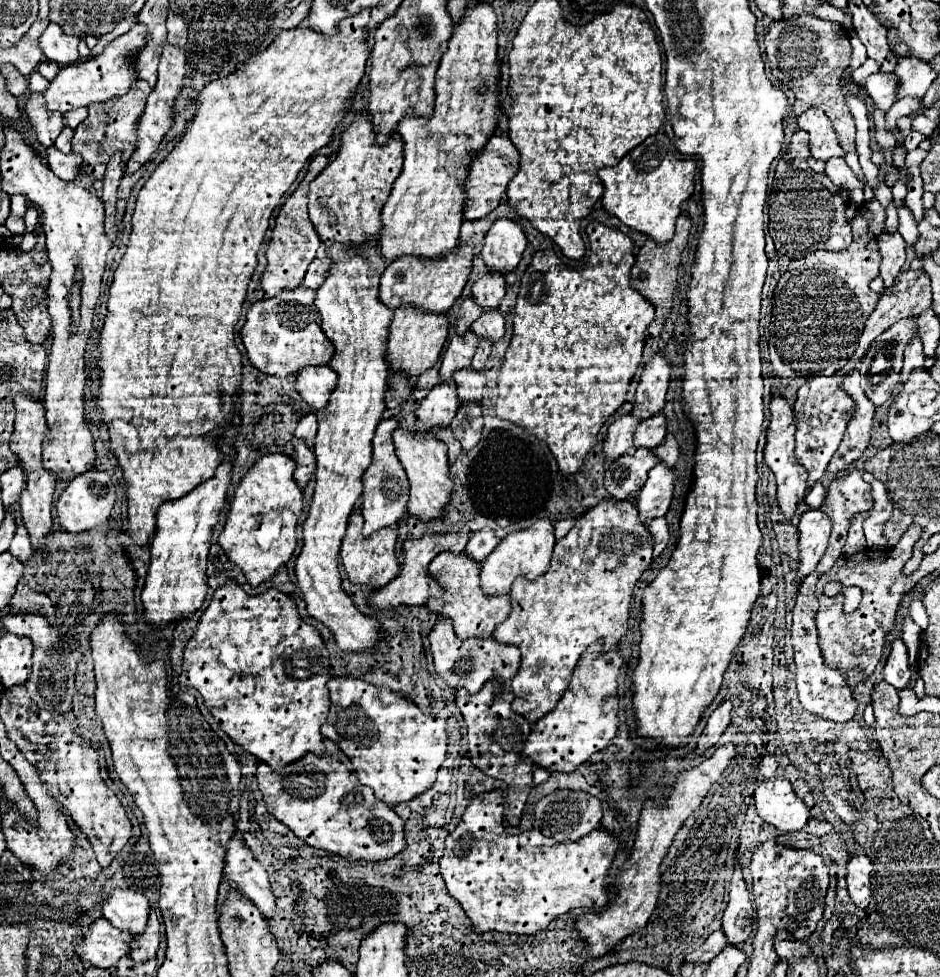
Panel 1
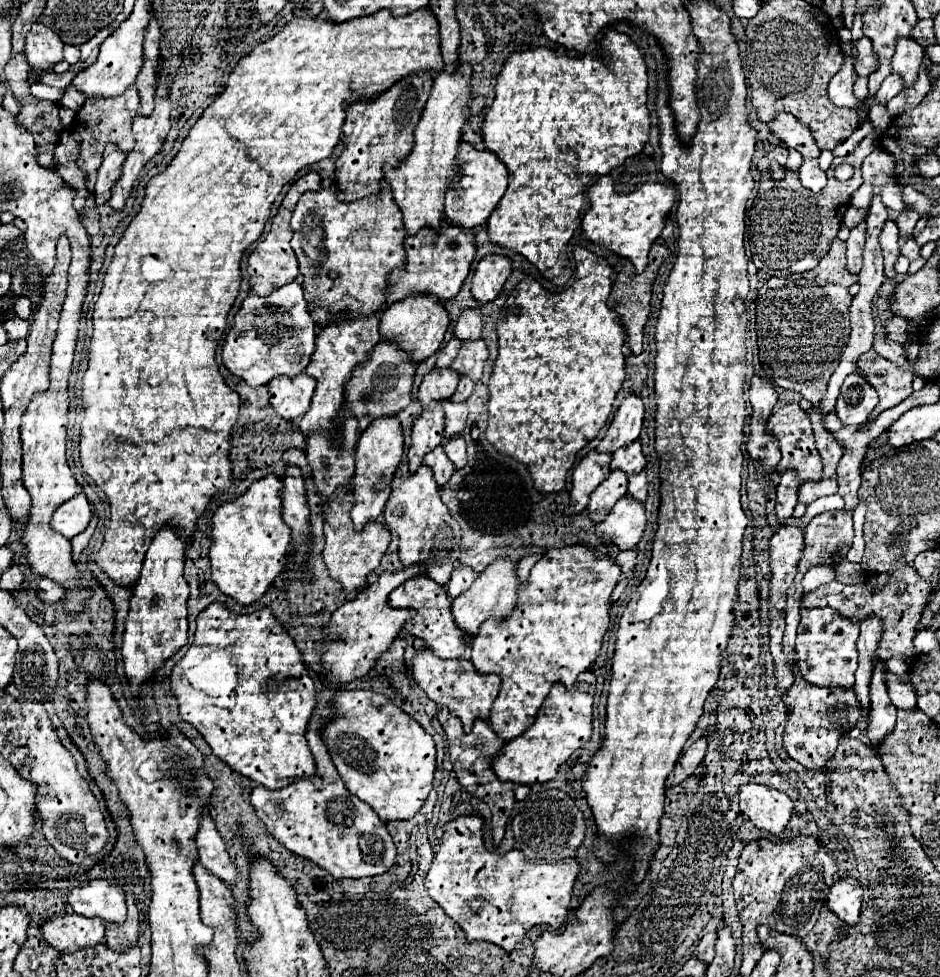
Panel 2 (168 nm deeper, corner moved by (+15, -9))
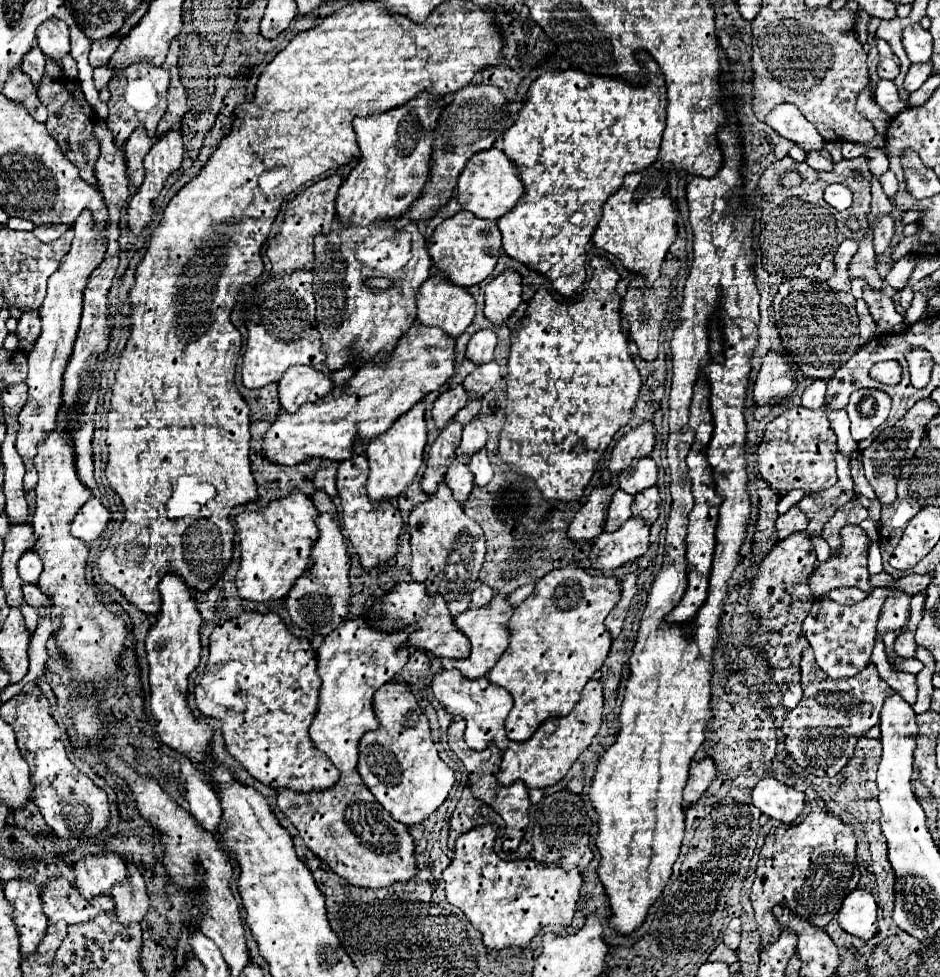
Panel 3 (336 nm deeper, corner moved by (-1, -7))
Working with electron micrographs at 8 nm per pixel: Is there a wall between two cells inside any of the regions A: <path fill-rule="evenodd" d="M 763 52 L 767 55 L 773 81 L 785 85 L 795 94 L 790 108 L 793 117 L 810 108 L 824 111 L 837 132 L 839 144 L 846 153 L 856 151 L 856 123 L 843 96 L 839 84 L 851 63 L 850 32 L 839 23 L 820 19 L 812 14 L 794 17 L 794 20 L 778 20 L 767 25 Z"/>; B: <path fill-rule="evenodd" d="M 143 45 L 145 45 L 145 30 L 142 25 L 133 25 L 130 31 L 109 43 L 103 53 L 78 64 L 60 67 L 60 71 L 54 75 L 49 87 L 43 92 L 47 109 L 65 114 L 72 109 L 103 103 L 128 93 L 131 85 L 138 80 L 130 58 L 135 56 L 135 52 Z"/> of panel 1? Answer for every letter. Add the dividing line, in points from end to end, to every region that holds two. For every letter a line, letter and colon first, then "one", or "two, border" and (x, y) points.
A: one
B: one

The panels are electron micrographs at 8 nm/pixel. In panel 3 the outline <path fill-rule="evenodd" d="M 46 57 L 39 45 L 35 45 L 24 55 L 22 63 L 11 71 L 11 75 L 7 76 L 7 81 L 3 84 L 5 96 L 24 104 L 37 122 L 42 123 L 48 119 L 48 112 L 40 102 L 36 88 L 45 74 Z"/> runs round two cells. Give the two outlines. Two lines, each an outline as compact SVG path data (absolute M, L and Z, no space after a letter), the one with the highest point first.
M35 45L31 51L27 52L27 55L24 55L22 63L19 64L19 68L25 72L25 75L29 76L29 80L35 88L38 87L39 82L44 77L46 57L41 52L39 45Z
M15 67L11 71L11 75L7 76L7 81L3 84L5 96L17 101L17 103L24 104L37 122L45 123L48 119L47 108L40 102L36 92L29 76L25 75L25 72L21 71L19 67Z

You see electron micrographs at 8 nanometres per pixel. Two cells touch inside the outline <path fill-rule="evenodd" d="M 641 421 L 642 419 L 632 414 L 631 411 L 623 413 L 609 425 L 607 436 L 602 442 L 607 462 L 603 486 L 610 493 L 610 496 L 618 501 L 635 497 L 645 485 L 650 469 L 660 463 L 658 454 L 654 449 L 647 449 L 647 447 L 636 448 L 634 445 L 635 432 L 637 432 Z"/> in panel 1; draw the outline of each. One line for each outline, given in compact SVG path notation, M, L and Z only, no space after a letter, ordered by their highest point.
M630 411L623 413L609 425L607 436L602 442L607 463L614 461L620 455L632 454L636 451L634 437L641 421L642 419Z
M647 447L636 448L636 451L632 454L620 455L614 461L606 464L603 486L610 493L610 496L618 501L635 497L645 485L650 469L658 463L660 461L658 461L658 454L654 449L647 449Z

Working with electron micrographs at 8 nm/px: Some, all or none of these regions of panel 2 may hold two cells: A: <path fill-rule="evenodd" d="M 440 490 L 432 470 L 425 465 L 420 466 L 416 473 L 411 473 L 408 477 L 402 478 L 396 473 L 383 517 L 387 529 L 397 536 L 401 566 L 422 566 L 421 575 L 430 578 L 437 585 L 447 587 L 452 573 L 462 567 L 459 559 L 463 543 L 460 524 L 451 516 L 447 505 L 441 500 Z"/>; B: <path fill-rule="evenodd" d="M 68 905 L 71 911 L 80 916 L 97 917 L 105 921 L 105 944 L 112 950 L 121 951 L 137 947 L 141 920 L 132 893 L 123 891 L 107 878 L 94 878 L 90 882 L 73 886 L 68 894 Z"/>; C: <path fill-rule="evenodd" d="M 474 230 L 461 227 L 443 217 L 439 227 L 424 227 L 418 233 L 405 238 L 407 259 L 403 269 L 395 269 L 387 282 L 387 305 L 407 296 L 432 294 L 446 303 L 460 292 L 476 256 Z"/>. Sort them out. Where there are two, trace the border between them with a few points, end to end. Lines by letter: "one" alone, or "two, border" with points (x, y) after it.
A: one
B: two, border (125, 892), (126, 916), (123, 921), (121, 923), (110, 920), (105, 921)
C: one

